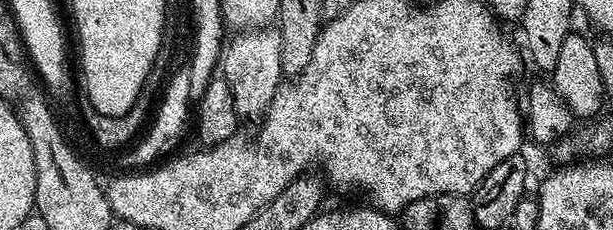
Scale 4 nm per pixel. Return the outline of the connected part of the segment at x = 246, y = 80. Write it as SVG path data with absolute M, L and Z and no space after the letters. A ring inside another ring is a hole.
M266 26L256 30L241 30L236 33L233 41L224 45L219 61L219 75L231 86L231 94L235 98L235 110L242 121L260 121L265 111L271 106L271 102L277 93L277 87L283 83L281 71L281 34L280 31Z

